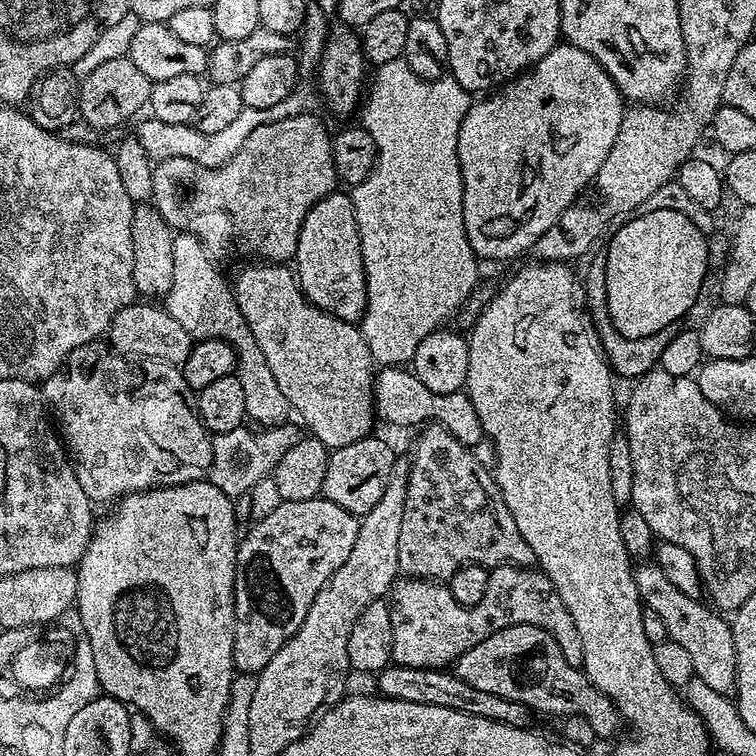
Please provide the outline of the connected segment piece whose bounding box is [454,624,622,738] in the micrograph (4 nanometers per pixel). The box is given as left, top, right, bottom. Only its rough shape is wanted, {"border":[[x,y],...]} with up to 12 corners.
{"border":[[511,624],[456,659],[466,686],[533,713],[586,718],[620,711],[533,624]]}

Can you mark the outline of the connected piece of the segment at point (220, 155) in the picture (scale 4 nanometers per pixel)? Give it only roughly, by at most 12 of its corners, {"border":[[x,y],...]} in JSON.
{"border":[[296,94],[244,107],[218,134],[156,120],[140,145],[154,162],[222,167],[258,126],[303,113]]}

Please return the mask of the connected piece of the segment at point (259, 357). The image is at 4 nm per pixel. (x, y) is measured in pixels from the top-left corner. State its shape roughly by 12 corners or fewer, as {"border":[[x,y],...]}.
{"border":[[195,235],[173,237],[172,318],[236,352],[246,418],[280,427],[291,408]]}

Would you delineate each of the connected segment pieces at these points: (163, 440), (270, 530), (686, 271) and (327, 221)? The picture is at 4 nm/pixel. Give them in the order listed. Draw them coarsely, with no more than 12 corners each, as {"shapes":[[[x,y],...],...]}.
{"shapes":[[[89,346],[42,384],[93,505],[205,479],[183,371]],[[281,499],[236,549],[234,669],[259,674],[360,521]],[[678,210],[625,219],[604,252],[606,306],[638,339],[680,324],[710,240]],[[351,195],[302,222],[296,279],[311,304],[359,322],[368,305]]]}

